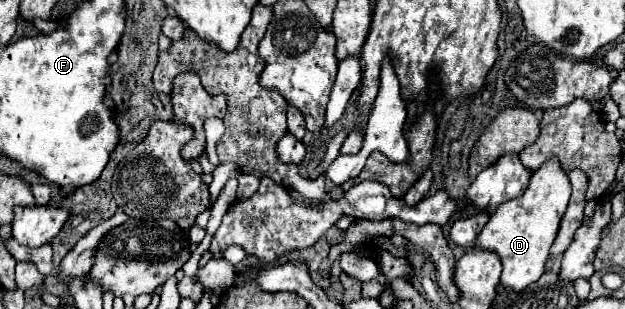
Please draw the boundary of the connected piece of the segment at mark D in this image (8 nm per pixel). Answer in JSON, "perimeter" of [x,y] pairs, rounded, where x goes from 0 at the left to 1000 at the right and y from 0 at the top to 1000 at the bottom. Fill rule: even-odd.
{"perimeter":[[[875,518],[862,550],[853,557],[843,615],[811,660],[802,660],[792,693],[782,699],[782,718],[757,783],[757,803],[792,816],[805,854],[802,926],[814,939],[837,939],[869,887],[878,803],[888,777],[898,699],[907,673],[914,634],[914,595],[907,563],[898,550],[891,518]]]}

